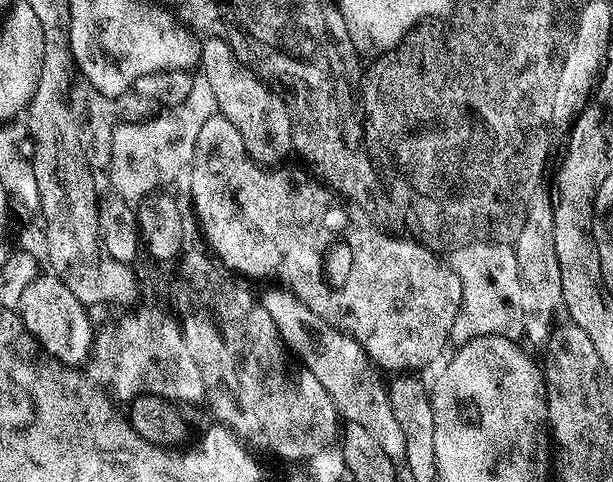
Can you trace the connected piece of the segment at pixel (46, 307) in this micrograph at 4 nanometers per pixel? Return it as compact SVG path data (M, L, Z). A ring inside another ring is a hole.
M37 274L22 291L16 310L27 330L35 335L37 344L50 356L73 367L89 358L94 327L88 319L87 308L56 274Z

